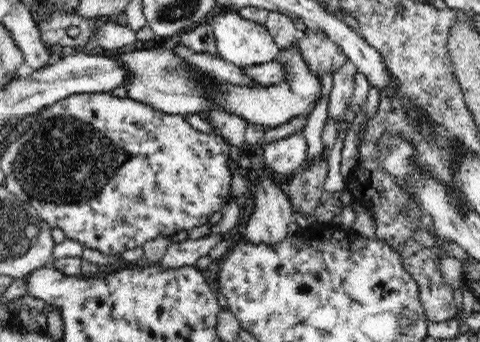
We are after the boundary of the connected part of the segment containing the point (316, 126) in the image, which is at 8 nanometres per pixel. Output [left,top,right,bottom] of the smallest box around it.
[303,72,333,166]

